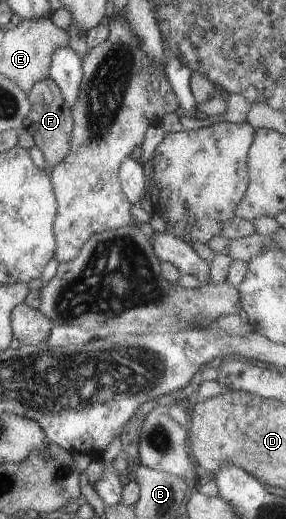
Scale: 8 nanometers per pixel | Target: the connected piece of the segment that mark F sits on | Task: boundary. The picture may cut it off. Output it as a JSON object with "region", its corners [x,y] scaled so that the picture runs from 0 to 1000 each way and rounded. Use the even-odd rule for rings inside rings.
{"region":[[[171,150],[119,160],[98,175],[94,191],[105,198],[101,218],[84,225],[73,247],[112,260],[119,279],[147,293],[161,316],[189,324],[238,295],[255,241],[248,210],[213,187],[210,171]]]}

